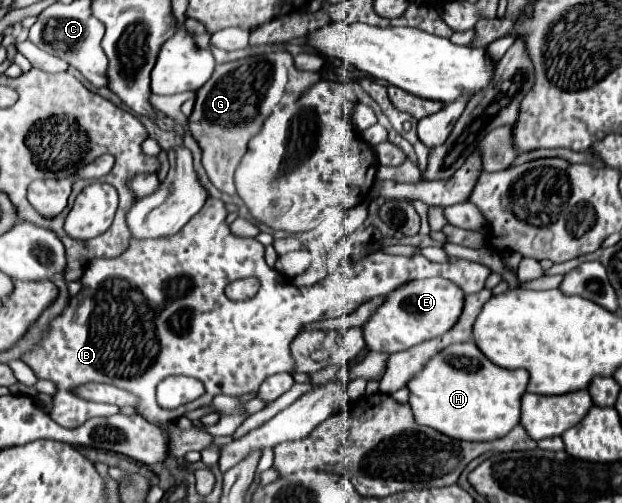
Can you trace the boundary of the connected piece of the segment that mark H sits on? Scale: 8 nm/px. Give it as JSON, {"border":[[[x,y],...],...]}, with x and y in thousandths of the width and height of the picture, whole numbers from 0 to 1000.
{"border":[[[738,682],[703,702],[686,722],[686,730],[654,761],[661,777],[658,805],[674,845],[690,845],[741,877],[793,877],[793,873],[812,869],[834,841],[838,789],[847,777],[847,757],[850,757],[850,742],[844,734],[828,734],[828,738],[809,734],[789,722],[764,682]]]}

